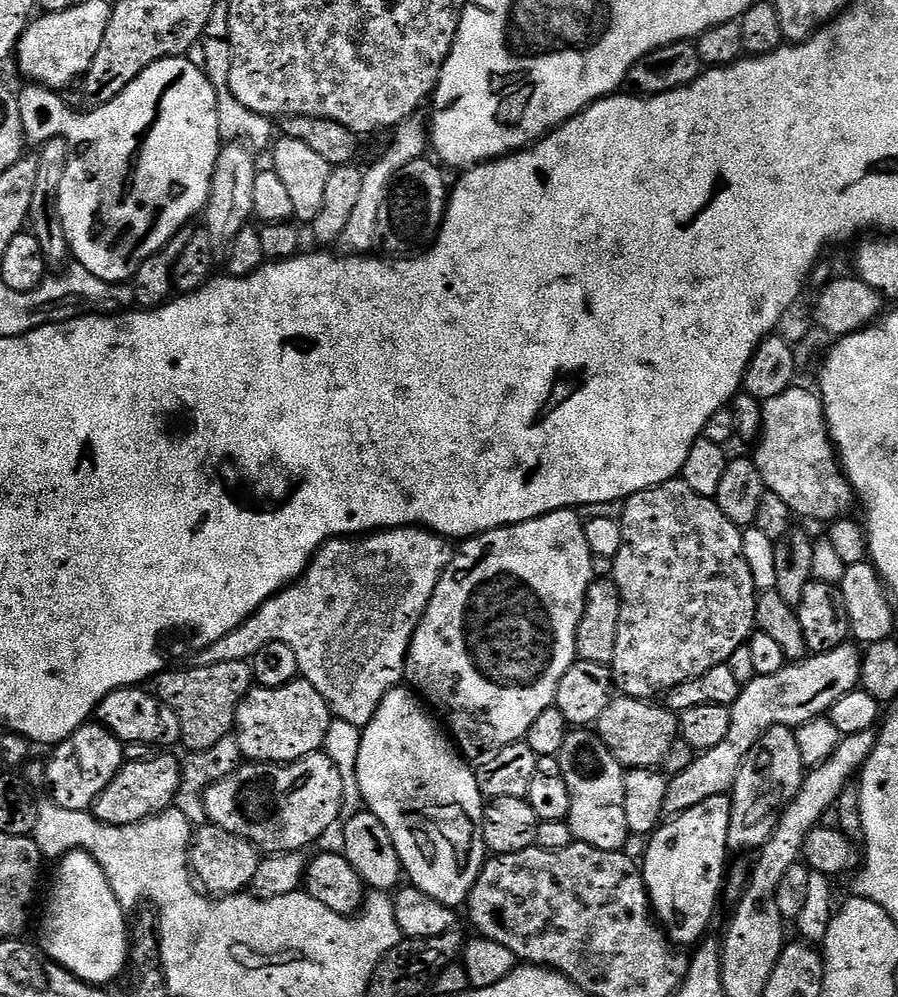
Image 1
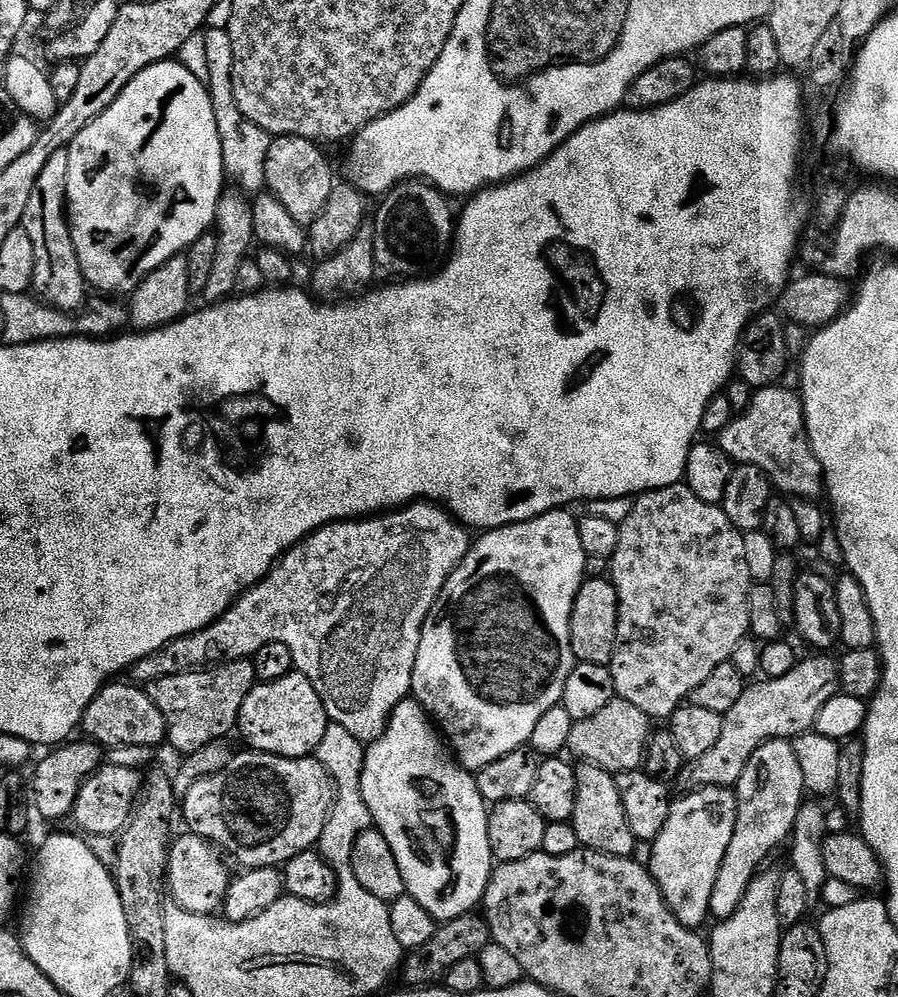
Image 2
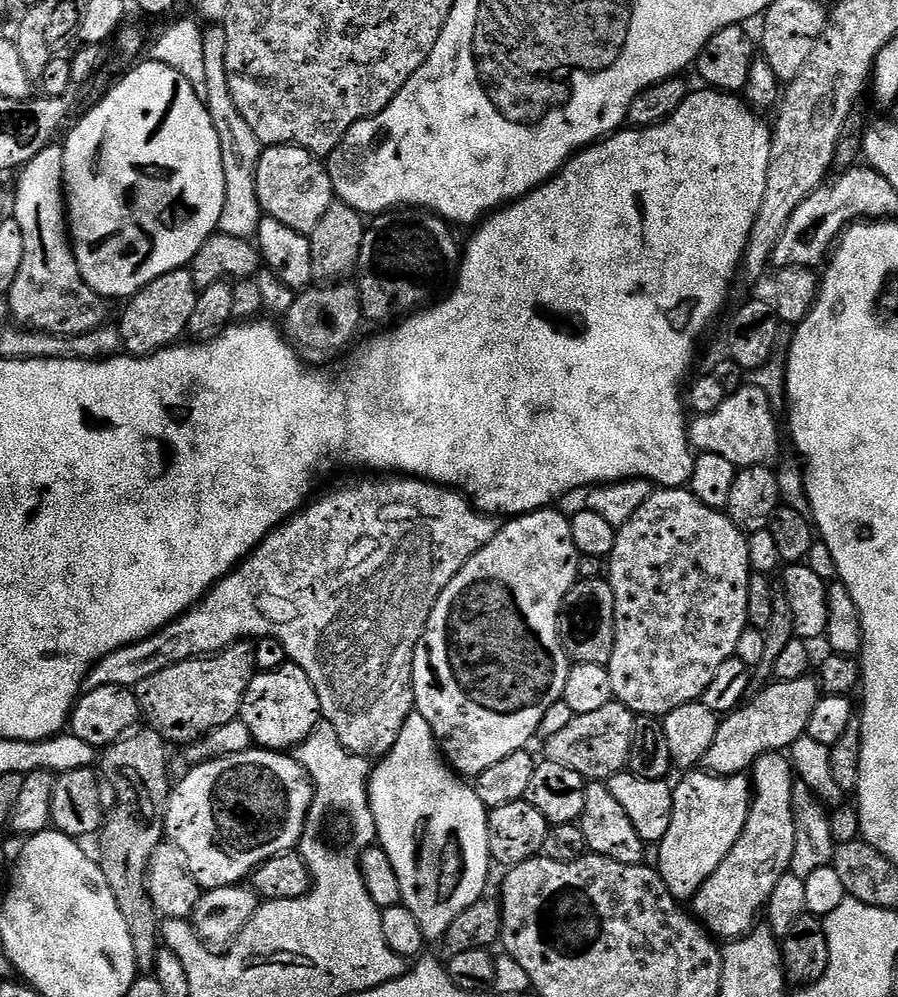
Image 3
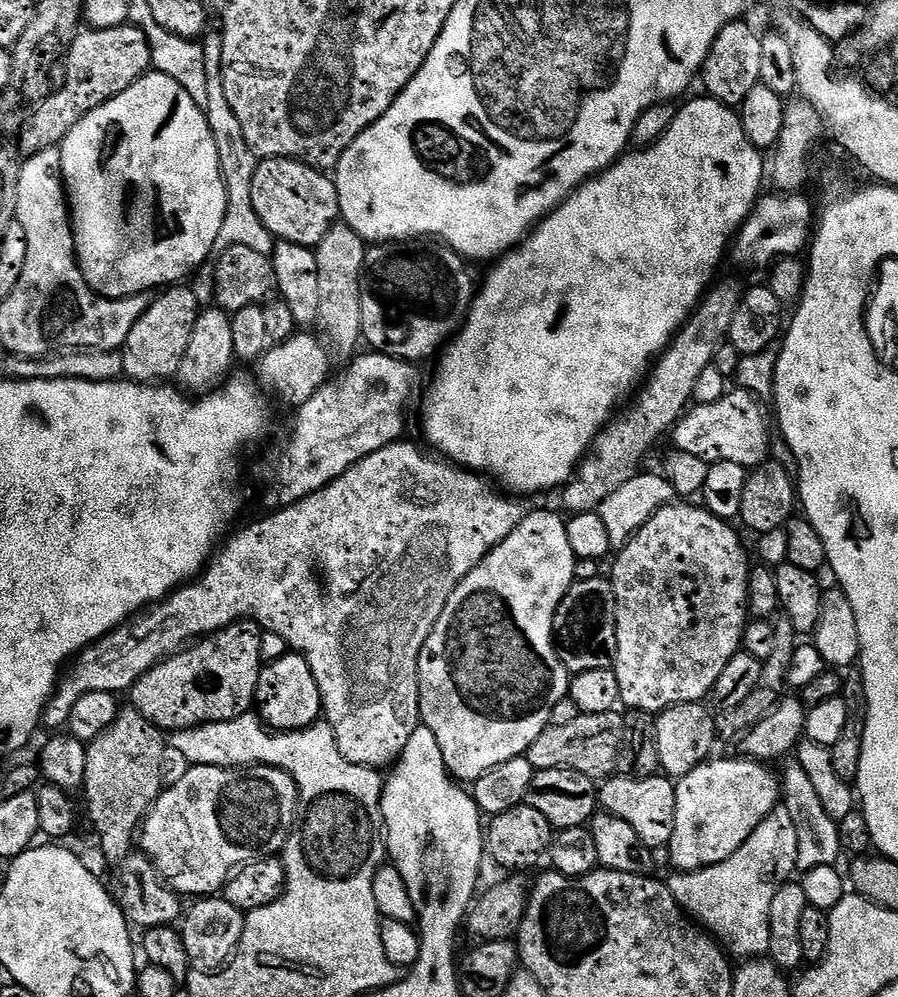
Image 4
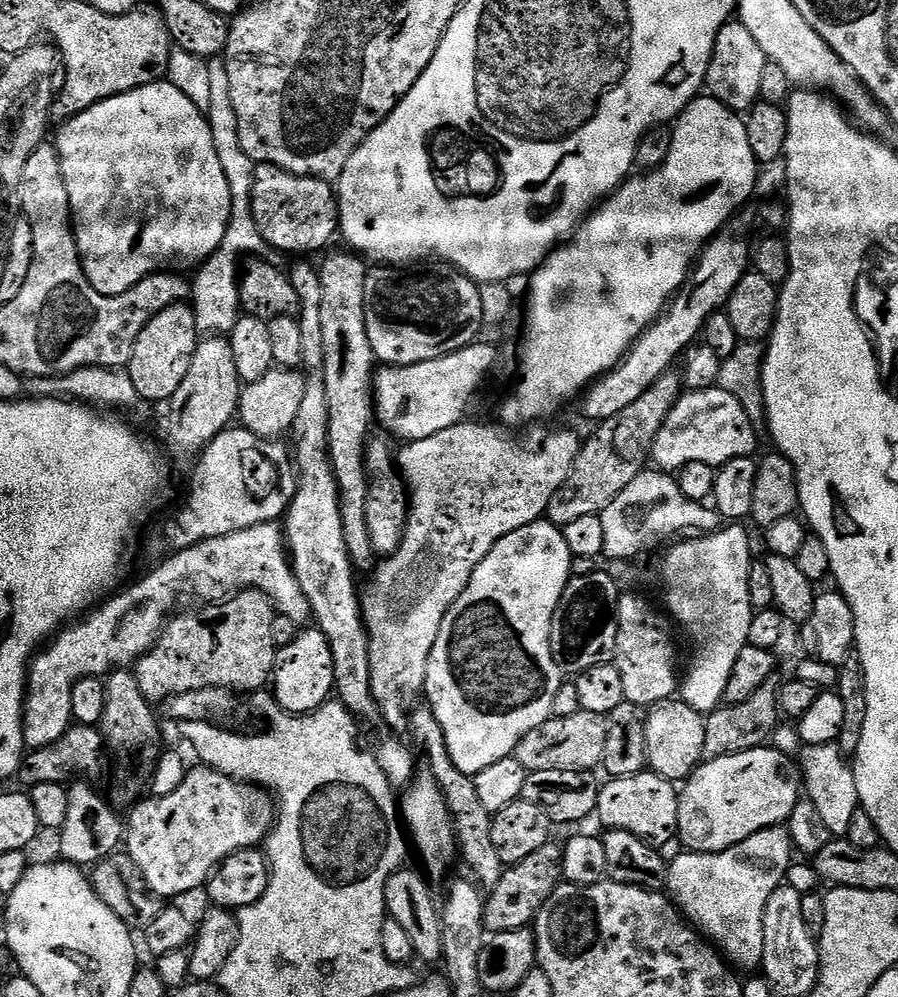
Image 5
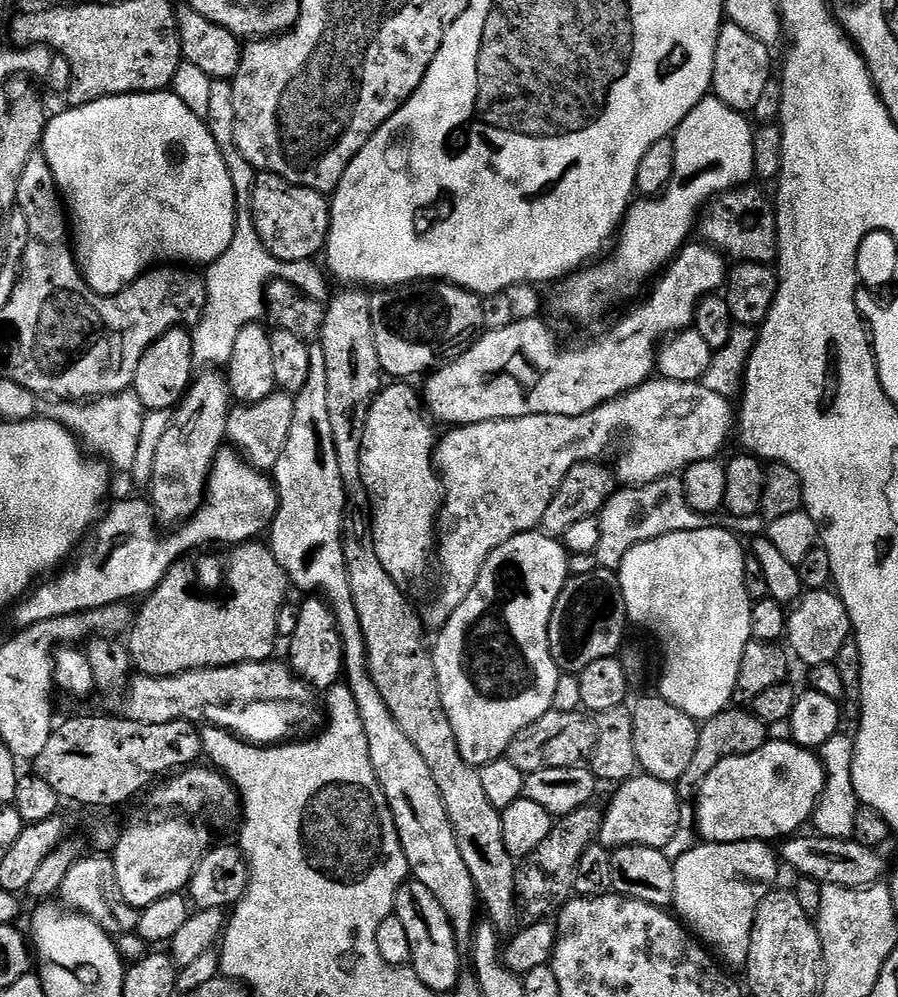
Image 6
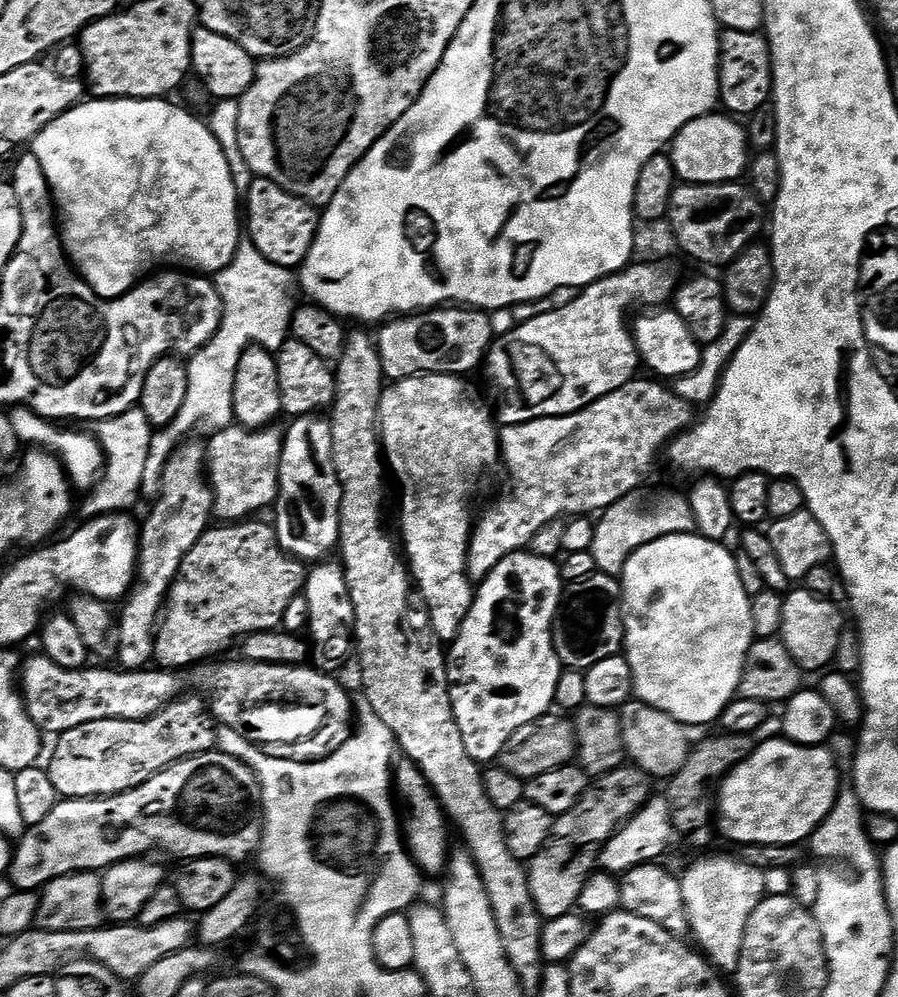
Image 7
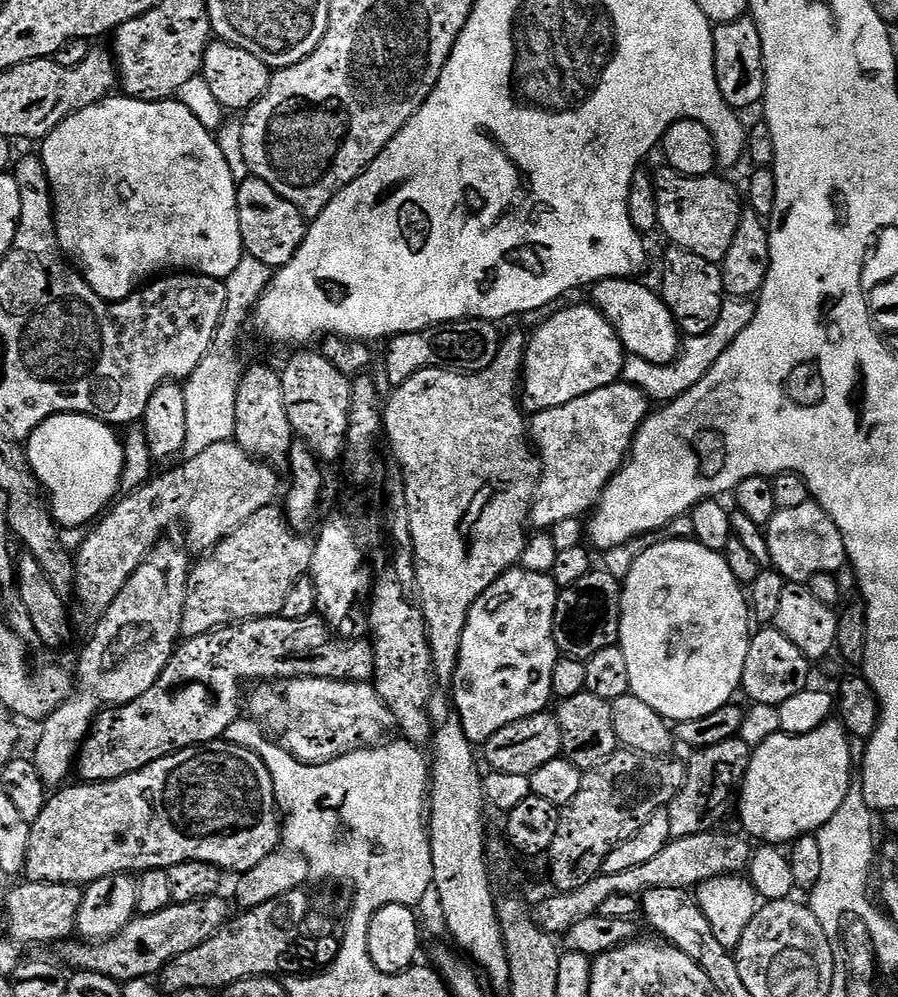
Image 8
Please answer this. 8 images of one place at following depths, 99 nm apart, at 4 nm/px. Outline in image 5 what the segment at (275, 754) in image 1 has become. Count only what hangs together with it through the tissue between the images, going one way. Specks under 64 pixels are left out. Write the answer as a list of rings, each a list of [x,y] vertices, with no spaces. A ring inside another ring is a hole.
[[[315,626],[308,627],[297,631],[294,642],[290,642],[290,646],[276,649],[276,661],[272,667],[270,689],[272,688],[273,694],[276,695],[275,707],[281,708],[293,716],[304,716],[307,712],[318,710],[323,704],[329,703],[334,692],[331,683],[304,684],[307,682],[308,676],[331,678],[334,674],[334,658],[326,634],[322,634],[320,629]]]

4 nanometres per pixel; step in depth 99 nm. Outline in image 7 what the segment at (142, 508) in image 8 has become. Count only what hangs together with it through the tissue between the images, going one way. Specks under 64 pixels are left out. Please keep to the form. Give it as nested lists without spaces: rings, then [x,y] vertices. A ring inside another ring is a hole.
[[[229,426],[211,433],[212,441],[206,444],[206,479],[212,491],[212,507],[217,517],[224,522],[240,522],[255,517],[263,508],[271,509],[280,492],[280,459],[284,445],[284,432],[276,426],[249,430]]]

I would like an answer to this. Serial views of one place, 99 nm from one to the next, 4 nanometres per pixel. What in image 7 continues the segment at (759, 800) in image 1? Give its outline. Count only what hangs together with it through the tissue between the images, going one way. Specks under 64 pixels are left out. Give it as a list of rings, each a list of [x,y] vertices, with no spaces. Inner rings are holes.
[[[704,856],[680,876],[691,935],[696,935],[695,943],[708,963],[728,974],[735,973],[740,961],[746,922],[750,922],[750,914],[754,914],[766,895],[764,872],[755,864],[747,864],[745,860],[732,856]]]

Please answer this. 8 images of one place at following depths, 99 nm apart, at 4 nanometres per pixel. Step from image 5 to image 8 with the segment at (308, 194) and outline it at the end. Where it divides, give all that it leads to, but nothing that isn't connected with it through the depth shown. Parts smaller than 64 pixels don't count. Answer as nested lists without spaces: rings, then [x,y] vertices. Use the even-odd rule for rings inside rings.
[[[255,178],[239,181],[236,189],[236,209],[245,253],[258,258],[258,262],[265,264],[269,270],[279,270],[302,246],[306,231],[306,218],[294,205],[286,202],[286,198],[282,198],[277,192],[270,190],[270,186],[266,186],[266,182]]]

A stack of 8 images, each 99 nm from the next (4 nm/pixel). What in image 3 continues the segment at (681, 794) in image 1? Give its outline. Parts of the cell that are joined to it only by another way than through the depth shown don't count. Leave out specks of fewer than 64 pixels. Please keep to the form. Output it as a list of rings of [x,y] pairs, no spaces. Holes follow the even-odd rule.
[[[808,676],[794,682],[772,682],[769,688],[762,689],[756,697],[753,695],[721,719],[718,734],[714,734],[710,750],[706,750],[703,771],[714,776],[738,776],[747,773],[756,759],[767,752],[791,749],[792,743],[807,733],[810,714],[814,714],[814,706],[818,706],[821,695],[819,683]]]

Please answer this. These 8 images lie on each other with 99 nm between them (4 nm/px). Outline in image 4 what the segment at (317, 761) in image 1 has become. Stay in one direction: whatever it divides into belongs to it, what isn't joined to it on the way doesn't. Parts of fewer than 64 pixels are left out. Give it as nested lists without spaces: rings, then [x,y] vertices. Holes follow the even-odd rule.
[[[198,764],[176,785],[165,787],[152,805],[138,833],[143,855],[152,861],[169,888],[181,897],[203,898],[219,893],[237,868],[261,856],[279,853],[292,825],[296,823],[298,793],[294,778],[282,768],[269,764],[249,764],[243,768],[223,768],[220,764]]]

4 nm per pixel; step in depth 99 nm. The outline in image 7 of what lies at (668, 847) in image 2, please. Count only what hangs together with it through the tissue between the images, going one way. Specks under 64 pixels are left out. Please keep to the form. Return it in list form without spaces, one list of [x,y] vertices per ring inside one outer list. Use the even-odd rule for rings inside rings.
[[[777,738],[765,744],[757,743],[752,753],[733,772],[729,772],[718,785],[718,820],[720,832],[736,846],[746,844],[803,845],[803,840],[815,833],[816,827],[826,818],[840,792],[842,781],[836,769],[836,760],[824,746],[794,744]]]

